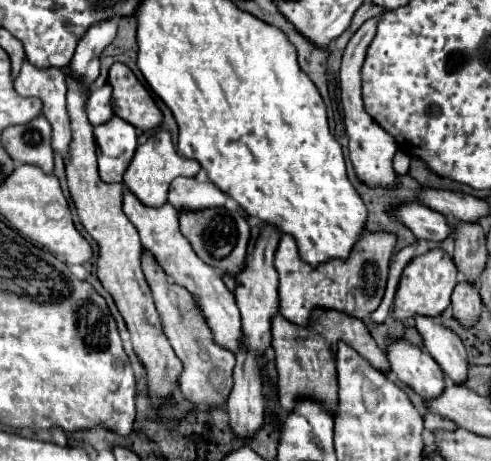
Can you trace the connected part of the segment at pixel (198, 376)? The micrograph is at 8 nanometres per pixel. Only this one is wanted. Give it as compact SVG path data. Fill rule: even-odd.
M143 250L141 256L143 272L147 278L147 284L153 292L155 306L161 312L165 334L177 354L177 358L183 362L183 372L179 378L179 388L191 404L197 408L213 408L213 406L225 406L229 392L233 388L233 368L235 368L235 356L229 354L229 350L221 350L209 334L209 328L205 326L205 318L201 318L201 312L197 310L195 298L179 284L173 284L167 280L165 272L157 266L153 260L153 254L149 250Z

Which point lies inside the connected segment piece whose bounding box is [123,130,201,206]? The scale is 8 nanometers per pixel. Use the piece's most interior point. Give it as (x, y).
(155, 164)

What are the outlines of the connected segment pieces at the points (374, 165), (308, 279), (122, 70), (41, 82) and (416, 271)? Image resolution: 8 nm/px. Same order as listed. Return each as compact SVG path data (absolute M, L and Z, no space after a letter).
M371 18L369 22L365 22L361 26L361 30L357 30L357 34L349 40L345 54L343 54L343 64L341 64L341 104L343 104L343 114L345 114L345 128L347 128L347 136L349 136L349 158L351 164L355 168L357 178L367 184L369 188L395 188L397 182L397 174L391 166L393 156L397 152L397 144L393 142L391 134L385 134L385 130L381 130L377 126L377 122L373 118L369 118L369 114L365 114L363 110L363 98L361 98L361 66L365 60L365 52L369 42L373 40L373 34L377 30L377 20Z
M365 232L361 242L357 242L357 248L353 248L353 254L349 254L347 262L333 260L313 270L311 266L305 266L301 258L297 258L297 248L293 238L289 238L289 234L283 234L275 252L275 270L279 274L281 316L291 324L303 326L303 328L309 326L311 312L315 308L341 310L353 318L367 320L383 300L393 248L395 248L393 234Z
M113 64L107 82L113 88L115 116L123 118L143 132L155 130L161 124L161 110L127 64Z
M23 62L21 74L15 78L15 90L21 96L33 96L43 102L43 114L51 124L51 146L61 154L63 162L69 158L69 114L65 106L65 74L63 70L37 70Z
M429 250L423 256L417 256L411 260L411 264L403 270L395 302L393 302L393 320L409 320L417 316L441 316L449 308L451 292L457 286L457 268L453 266L453 260L441 250Z

